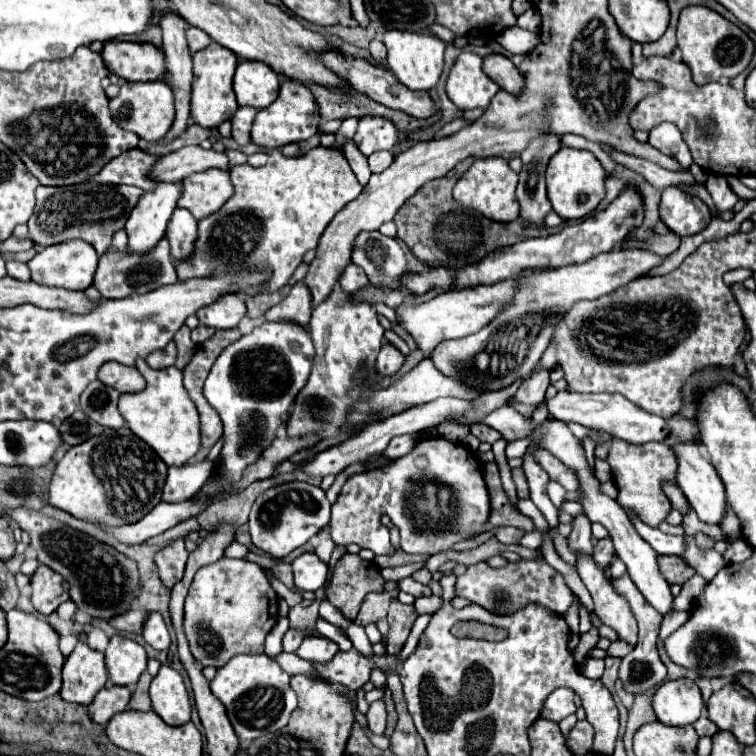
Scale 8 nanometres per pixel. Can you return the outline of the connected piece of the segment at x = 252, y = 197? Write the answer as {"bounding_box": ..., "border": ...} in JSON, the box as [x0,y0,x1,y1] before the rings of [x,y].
{"bounding_box":[175,147,361,291],"border":[[[315,147],[301,157],[285,157],[279,149],[269,151],[269,161],[263,167],[251,167],[247,163],[235,165],[229,171],[229,179],[233,185],[233,195],[229,201],[209,219],[199,221],[199,239],[195,243],[195,253],[185,263],[175,263],[179,281],[213,275],[213,273],[229,273],[229,271],[251,271],[257,267],[271,267],[273,279],[269,287],[263,291],[281,289],[293,271],[301,265],[301,259],[307,251],[317,247],[319,237],[331,219],[353,199],[359,197],[361,185],[353,175],[345,157],[339,151],[327,147]]]}

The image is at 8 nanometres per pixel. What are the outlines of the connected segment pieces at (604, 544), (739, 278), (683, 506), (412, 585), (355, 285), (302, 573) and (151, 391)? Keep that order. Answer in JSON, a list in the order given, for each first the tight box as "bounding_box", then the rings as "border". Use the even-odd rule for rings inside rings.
[{"bounding_box":[593,539,613,569],"border":[[[601,539],[597,545],[595,545],[595,553],[593,553],[593,561],[597,563],[597,567],[601,569],[607,569],[611,565],[611,559],[613,559],[613,543],[611,539]]]},{"bounding_box":[723,269,753,285],"border":[[[733,269],[733,271],[725,273],[723,281],[725,281],[725,285],[733,285],[733,283],[743,283],[743,281],[745,281],[745,279],[749,279],[751,275],[753,275],[753,271],[751,271],[751,269]]]},{"bounding_box":[663,482,690,515],"border":[[[665,482],[663,490],[669,498],[672,508],[678,510],[682,515],[686,514],[690,505],[681,489],[671,482]]]},{"bounding_box":[399,577,431,597],"border":[[[407,577],[407,579],[401,579],[401,581],[399,581],[399,587],[401,587],[401,591],[405,591],[405,593],[409,593],[409,595],[413,595],[413,597],[431,595],[431,589],[429,589],[427,585],[421,585],[421,583],[413,581],[411,577]]]},{"bounding_box":[339,263,369,293],"border":[[[349,263],[345,267],[345,271],[341,273],[341,279],[339,279],[341,287],[345,287],[345,291],[348,293],[355,293],[355,291],[361,291],[365,287],[369,287],[369,279],[365,275],[365,271],[353,263]]]},{"bounding_box":[293,553,327,591],"border":[[[303,553],[293,561],[293,579],[299,591],[317,591],[325,585],[327,565],[315,553]]]},{"bounding_box":[119,359,201,465],"border":[[[137,359],[135,367],[145,379],[145,389],[139,393],[123,393],[119,397],[119,411],[129,429],[139,435],[153,451],[169,465],[185,465],[201,447],[199,439],[199,413],[183,387],[183,373],[177,367],[161,371],[151,369],[145,359]]]}]

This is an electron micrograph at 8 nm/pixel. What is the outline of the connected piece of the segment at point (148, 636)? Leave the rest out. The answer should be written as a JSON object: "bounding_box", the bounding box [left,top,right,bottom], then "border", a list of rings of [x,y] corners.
{"bounding_box":[143,613,171,649],"border":[[[149,613],[147,621],[145,621],[145,627],[143,627],[143,639],[153,647],[153,649],[169,649],[171,645],[171,637],[167,633],[167,627],[161,619],[159,613]]]}

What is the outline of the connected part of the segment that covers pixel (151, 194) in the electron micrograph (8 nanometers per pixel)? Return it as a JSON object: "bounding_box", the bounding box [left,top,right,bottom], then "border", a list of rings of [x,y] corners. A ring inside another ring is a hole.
{"bounding_box":[125,183,183,253],"border":[[[163,183],[153,191],[145,191],[125,223],[129,251],[145,253],[165,235],[167,223],[183,193],[181,183]]]}

